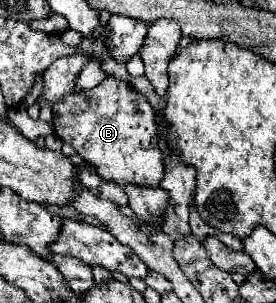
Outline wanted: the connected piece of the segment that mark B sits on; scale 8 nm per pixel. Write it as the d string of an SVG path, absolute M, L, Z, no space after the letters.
M108 76L88 92L74 92L64 96L56 104L52 104L52 126L54 126L54 134L62 142L72 144L72 148L84 158L84 162L94 166L100 178L112 180L118 186L124 184L154 186L154 188L160 186L164 178L164 162L162 162L162 152L158 148L154 110L148 104L148 100L132 88L132 84Z

